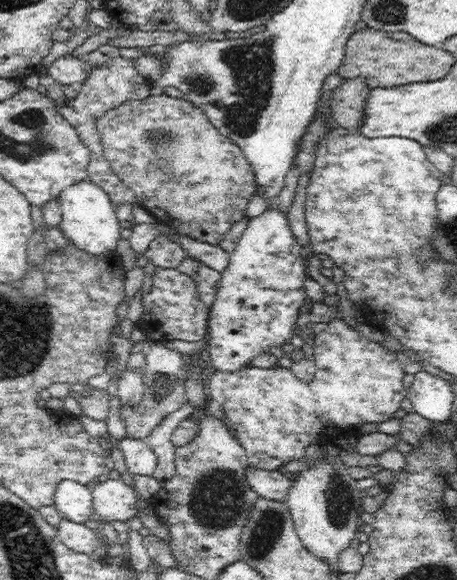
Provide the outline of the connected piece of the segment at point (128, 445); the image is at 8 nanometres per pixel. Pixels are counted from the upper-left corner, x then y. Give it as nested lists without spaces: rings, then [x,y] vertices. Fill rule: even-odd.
[[[124,438],[118,446],[125,457],[125,465],[131,474],[152,476],[158,457],[146,439]]]

